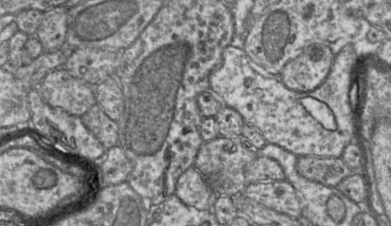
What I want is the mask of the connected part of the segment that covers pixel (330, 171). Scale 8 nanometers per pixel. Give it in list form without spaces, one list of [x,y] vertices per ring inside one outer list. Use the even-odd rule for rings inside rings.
[[[300,156],[297,160],[297,170],[306,179],[330,187],[336,187],[353,173],[341,157]]]

